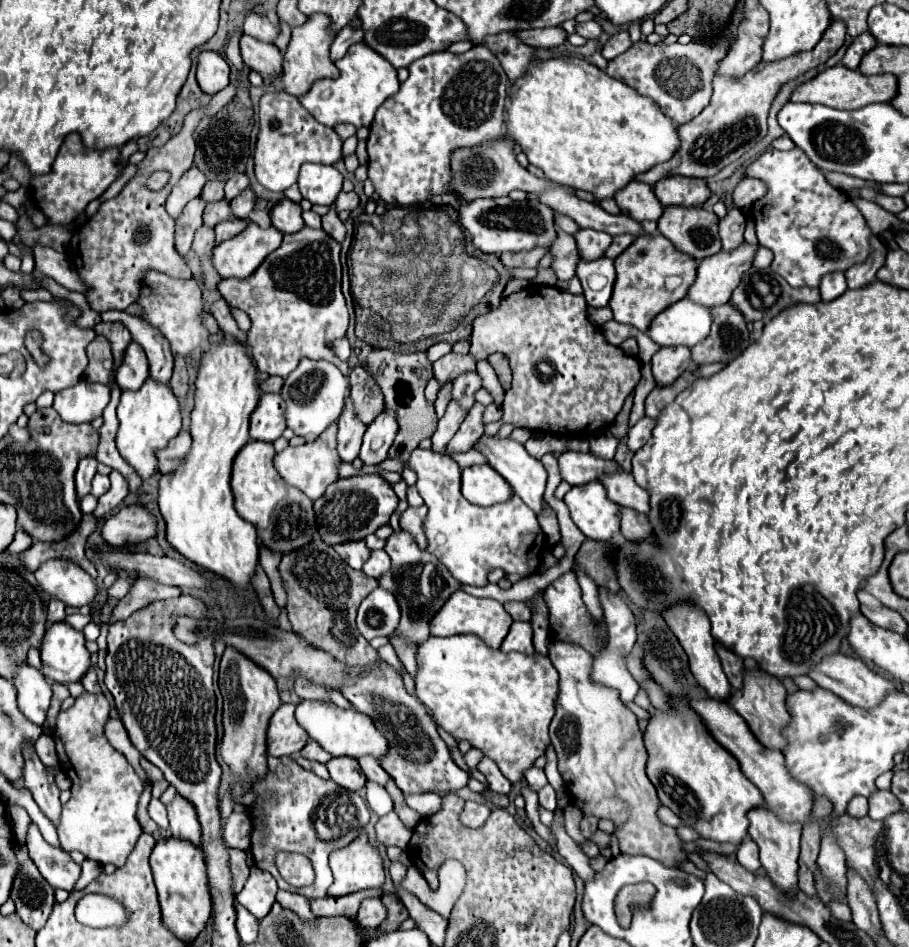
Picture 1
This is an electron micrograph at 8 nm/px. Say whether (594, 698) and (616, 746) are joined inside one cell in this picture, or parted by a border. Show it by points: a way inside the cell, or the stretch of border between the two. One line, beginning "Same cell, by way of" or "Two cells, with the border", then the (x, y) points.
Same cell, by way of (604, 722)

